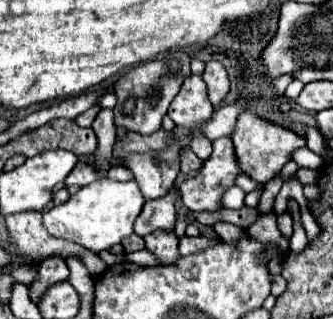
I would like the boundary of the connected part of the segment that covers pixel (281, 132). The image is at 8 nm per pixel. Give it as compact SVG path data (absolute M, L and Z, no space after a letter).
M250 111L240 114L238 125L236 125L234 135L232 135L232 141L234 141L236 157L242 165L242 171L258 183L268 183L288 163L290 153L306 145L304 135L298 135L292 129L284 129L284 127L280 127L272 121L266 121Z

